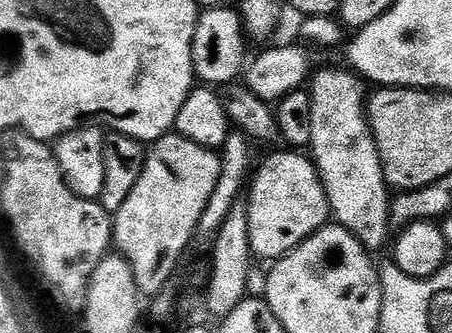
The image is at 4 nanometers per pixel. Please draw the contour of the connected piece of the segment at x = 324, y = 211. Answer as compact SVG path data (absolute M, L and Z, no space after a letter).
M303 152L287 153L291 154L271 154L264 160L247 205L252 255L259 257L260 254L270 260L290 254L322 226L328 225L332 217L331 205L314 161Z

